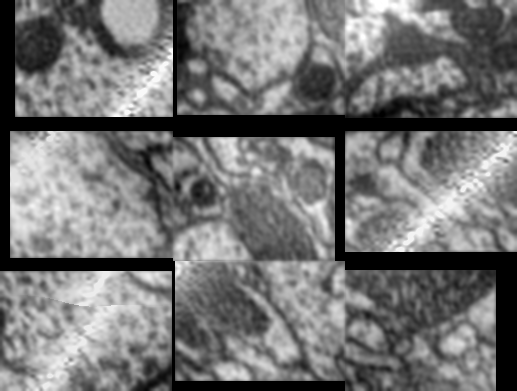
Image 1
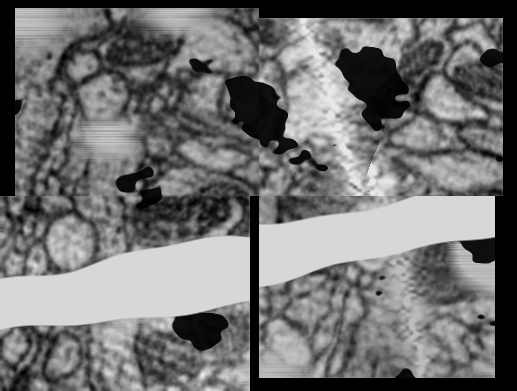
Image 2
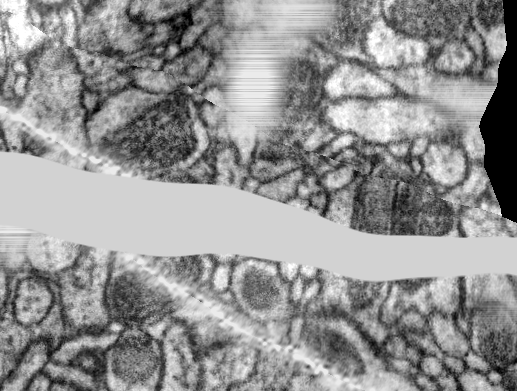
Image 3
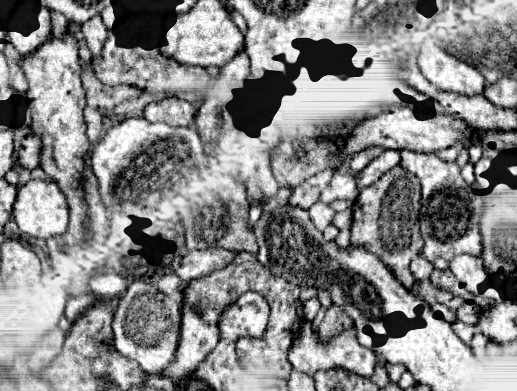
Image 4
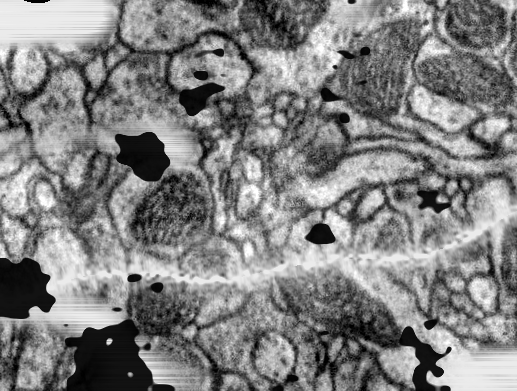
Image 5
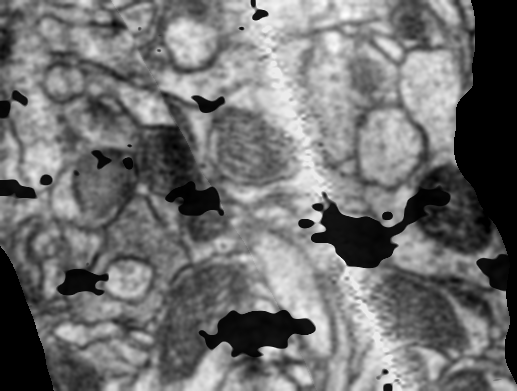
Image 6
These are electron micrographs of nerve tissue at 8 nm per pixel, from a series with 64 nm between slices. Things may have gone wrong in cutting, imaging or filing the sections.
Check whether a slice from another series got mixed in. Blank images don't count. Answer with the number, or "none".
1

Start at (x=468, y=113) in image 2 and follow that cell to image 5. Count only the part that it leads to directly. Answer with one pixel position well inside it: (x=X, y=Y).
(x=450, y=115)

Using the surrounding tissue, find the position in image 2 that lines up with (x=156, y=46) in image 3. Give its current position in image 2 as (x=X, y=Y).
(x=247, y=144)

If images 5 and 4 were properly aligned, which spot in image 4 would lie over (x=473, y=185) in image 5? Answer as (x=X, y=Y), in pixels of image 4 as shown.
(x=484, y=154)

